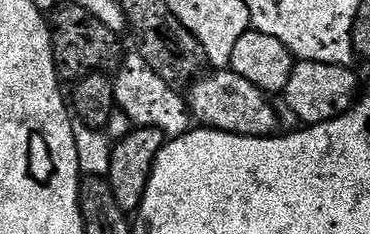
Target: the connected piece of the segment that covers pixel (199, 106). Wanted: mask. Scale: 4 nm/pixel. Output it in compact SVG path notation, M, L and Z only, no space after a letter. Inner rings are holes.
M218 69L210 74L214 75L203 74L195 78L188 87L189 114L195 120L198 118L203 128L255 137L270 137L275 134L274 126L278 123L278 115L266 104L267 96L256 85L244 81L244 77L229 69Z

